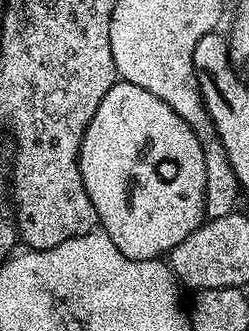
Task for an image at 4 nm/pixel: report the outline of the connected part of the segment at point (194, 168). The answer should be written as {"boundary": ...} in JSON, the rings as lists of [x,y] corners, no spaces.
{"boundary":[[[119,82],[104,94],[104,102],[100,102],[100,110],[96,110],[82,139],[78,165],[88,198],[92,198],[92,206],[96,206],[101,231],[106,232],[116,250],[128,258],[165,257],[204,223],[208,209],[204,198],[206,175],[202,140],[196,138],[188,122],[184,122],[168,102],[160,102],[156,94],[148,94],[148,90],[140,90],[140,86]]]}

